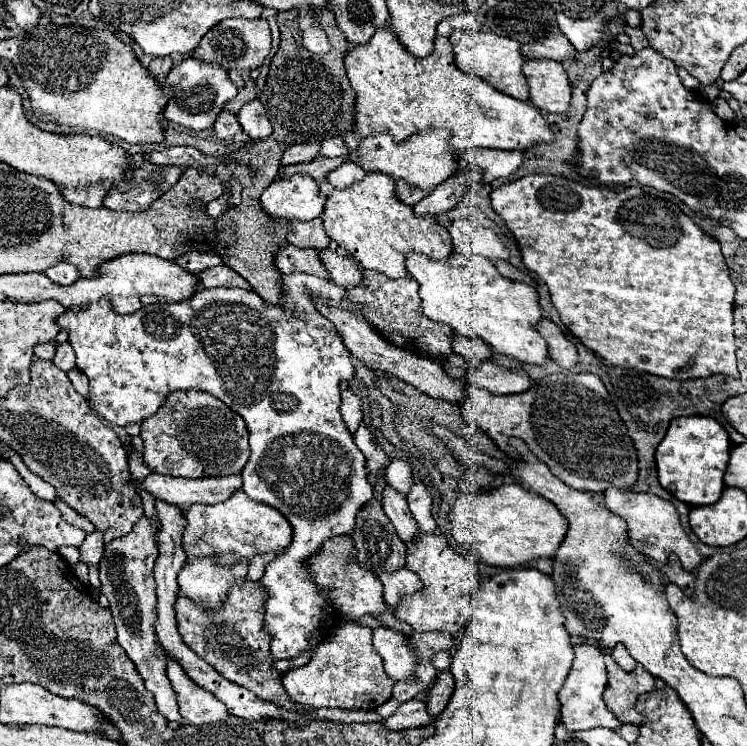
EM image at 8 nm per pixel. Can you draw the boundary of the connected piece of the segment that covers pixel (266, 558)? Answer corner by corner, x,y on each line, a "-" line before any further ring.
262,554
262,556
256,556
250,566
248,566
248,574
246,574
246,580
260,580
262,574
264,574
264,568
266,564
270,562
270,558
274,558
276,554

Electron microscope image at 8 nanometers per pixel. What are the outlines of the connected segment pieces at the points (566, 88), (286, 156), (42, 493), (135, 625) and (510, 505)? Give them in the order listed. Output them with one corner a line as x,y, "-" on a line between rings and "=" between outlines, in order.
526,60
522,72
528,82
530,102
544,112
566,112
572,86
562,64
548,60
=
292,144
286,148
286,152
282,154
280,162
286,164
302,164
302,162
310,162
318,156
320,144
=
4,448
4,450
8,450
8,452
10,452
14,468
16,468
16,470
20,472
20,476
28,482
28,486
32,488
32,492
34,492
38,498
42,498
42,500
50,500
50,502
54,502
54,500
56,500
56,490
54,490
54,486
52,486
52,484
48,484
48,482
44,482
40,476
32,474
32,472
24,466
22,458
20,458
18,454
14,454
10,448
=
146,516
140,518
136,528
122,538
114,538
104,546
104,556
98,564
100,570
100,582
102,582
102,594
110,602
110,610
116,622
116,634
118,644
126,650
128,658
136,664
136,670
144,678
146,690
154,694
158,712
184,726
184,718
178,712
176,694
170,686
170,680
166,678
166,658
164,652
158,648
156,634
154,634
154,622
156,622
156,584
152,576
154,560
158,556
158,548
154,544
154,526
=
504,484
504,486
492,488
488,492
480,492
478,496
462,494
454,500
454,504
448,512
448,530
450,530
452,538
456,540
456,544
478,552
486,566
512,568
512,566
520,566
520,564
540,560
540,558
554,558
554,554
566,534
566,528
568,528
568,524
564,522
564,518
560,516
558,508
552,502
538,496
536,492
524,490
520,484

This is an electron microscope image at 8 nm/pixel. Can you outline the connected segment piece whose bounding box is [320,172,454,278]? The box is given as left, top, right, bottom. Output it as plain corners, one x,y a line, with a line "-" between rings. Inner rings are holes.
370,172
346,190
336,190
324,182
320,190
328,196
322,212
326,234
366,270
388,274
388,278
410,278
406,270
408,252
420,252
438,262
454,252
448,230
436,218
416,218
412,208
396,198
394,178
386,174

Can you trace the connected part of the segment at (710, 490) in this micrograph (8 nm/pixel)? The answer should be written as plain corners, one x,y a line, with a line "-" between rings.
682,416
670,422
670,428
664,440
656,448
656,466
658,480
672,496
690,504
704,506
714,504
722,490
722,476
730,458
730,438
726,430
708,416

